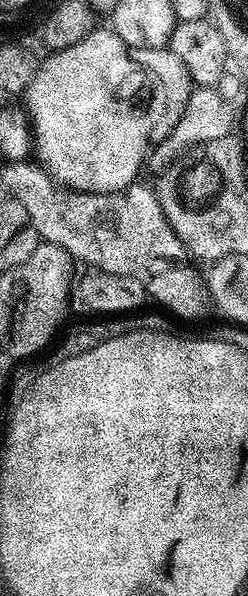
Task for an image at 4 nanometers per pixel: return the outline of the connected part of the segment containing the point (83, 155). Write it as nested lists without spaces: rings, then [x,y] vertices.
[[[94,28],[72,48],[43,57],[35,69],[28,91],[33,149],[45,171],[63,186],[86,193],[115,193],[134,184],[142,166],[144,170],[146,141],[151,141],[158,122],[153,106],[156,90],[130,51],[113,29]]]

